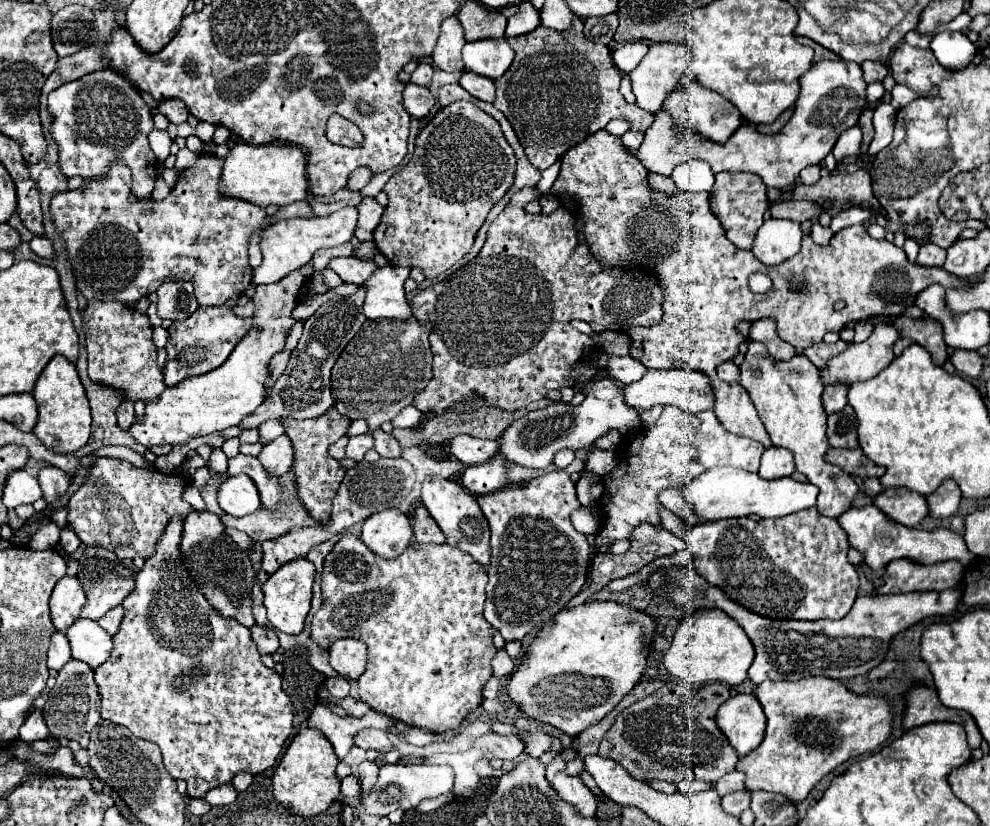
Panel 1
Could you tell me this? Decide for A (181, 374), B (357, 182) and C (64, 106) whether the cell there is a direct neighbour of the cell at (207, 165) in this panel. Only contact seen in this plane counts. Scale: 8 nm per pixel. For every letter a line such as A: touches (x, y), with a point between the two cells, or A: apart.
A: touches (214, 305)
B: apart
C: touches (131, 177)

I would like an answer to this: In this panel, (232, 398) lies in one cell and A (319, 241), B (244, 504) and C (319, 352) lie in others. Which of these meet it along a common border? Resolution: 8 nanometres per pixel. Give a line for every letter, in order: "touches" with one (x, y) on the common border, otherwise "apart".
A: touches (283, 277)
B: apart
C: touches (255, 410)

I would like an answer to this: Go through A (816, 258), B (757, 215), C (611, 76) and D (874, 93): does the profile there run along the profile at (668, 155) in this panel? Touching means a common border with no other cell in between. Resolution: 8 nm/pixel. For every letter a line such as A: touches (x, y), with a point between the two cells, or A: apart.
A: touches (641, 163)
B: touches (745, 172)
C: touches (651, 124)
D: touches (865, 96)

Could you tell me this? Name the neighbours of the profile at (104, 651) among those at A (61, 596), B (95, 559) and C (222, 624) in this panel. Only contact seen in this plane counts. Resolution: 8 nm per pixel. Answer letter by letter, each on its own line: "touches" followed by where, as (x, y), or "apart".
A: touches (72, 623)
B: touches (89, 618)
C: touches (108, 657)

